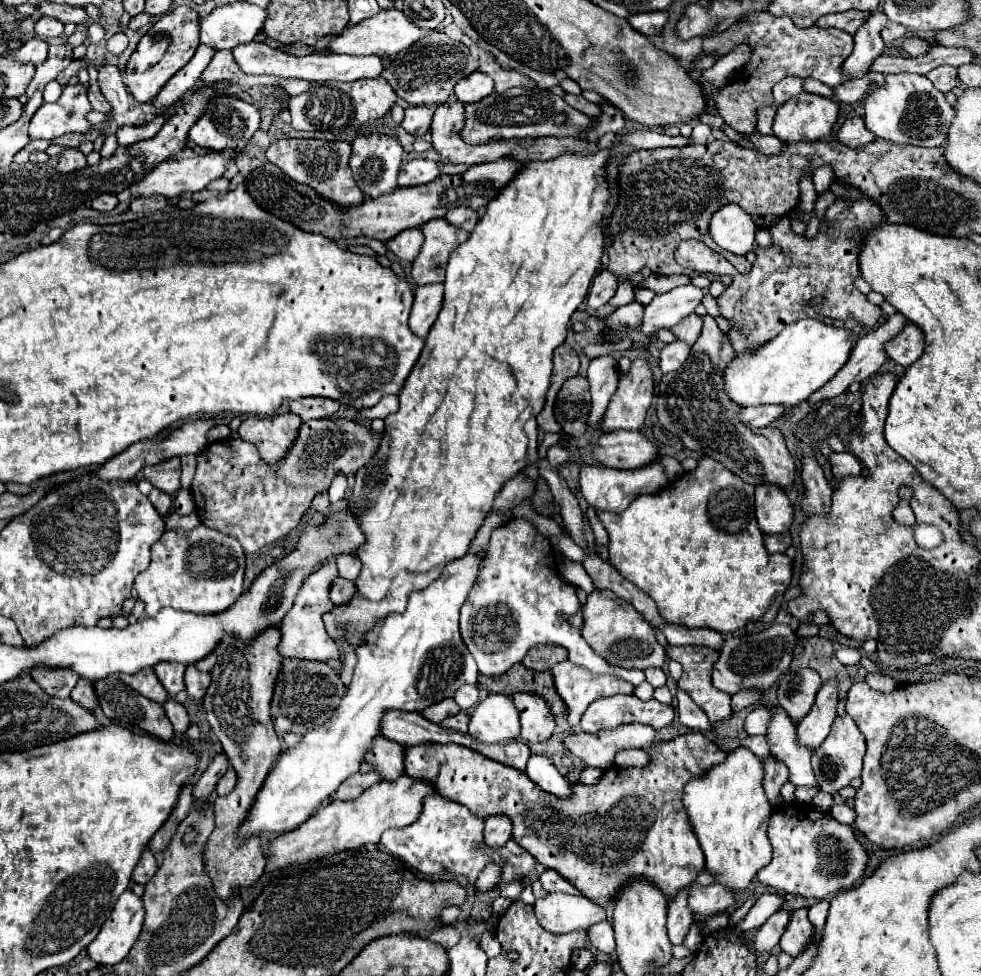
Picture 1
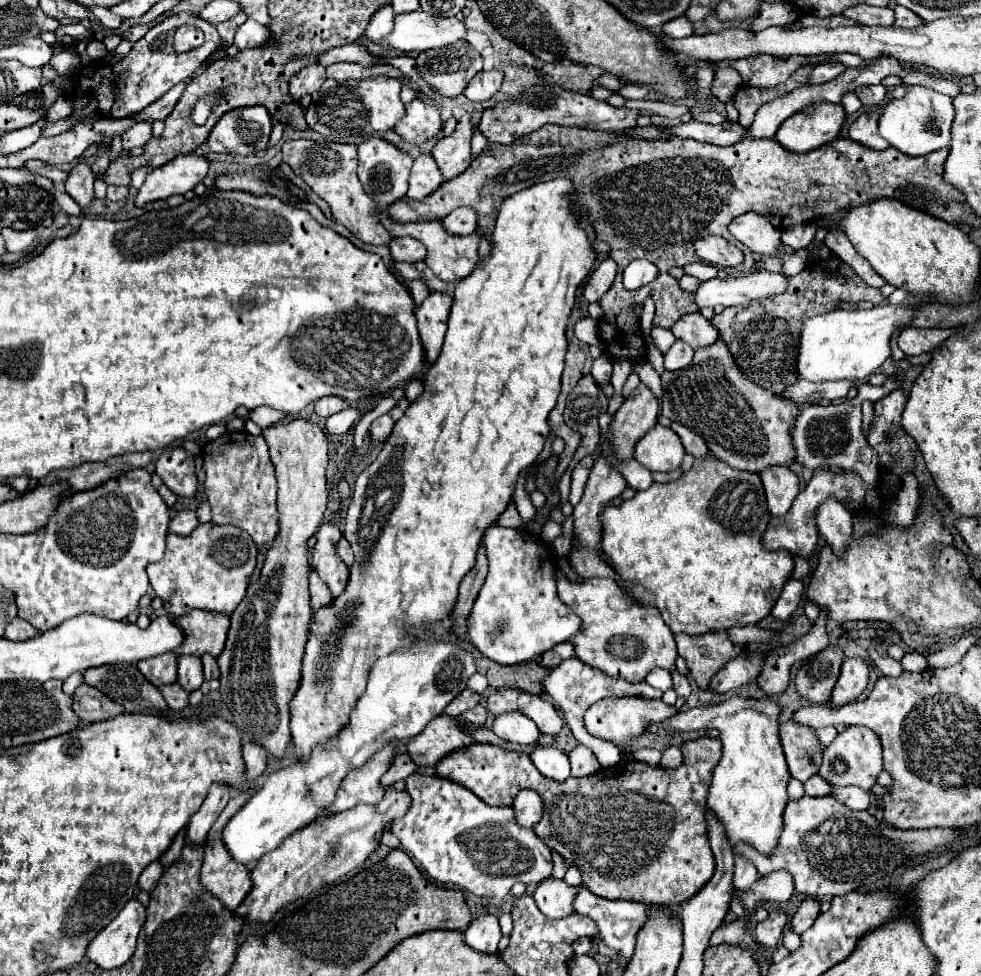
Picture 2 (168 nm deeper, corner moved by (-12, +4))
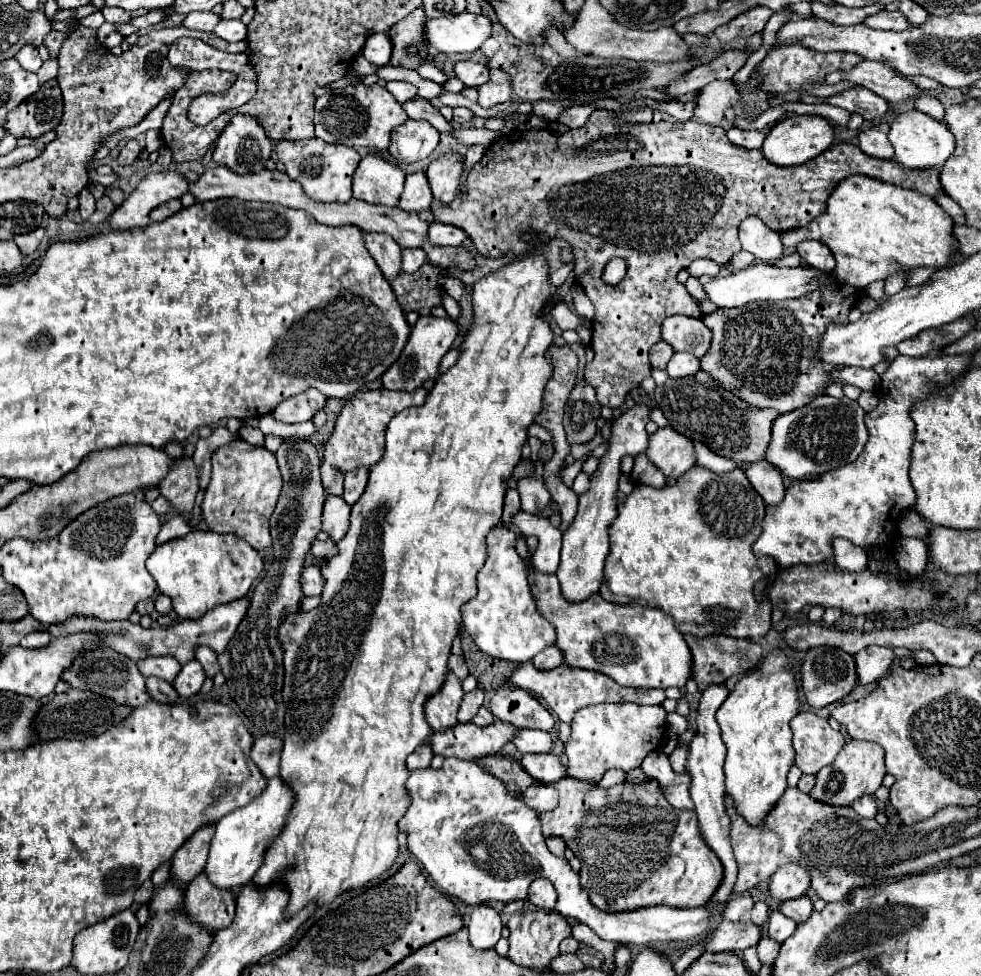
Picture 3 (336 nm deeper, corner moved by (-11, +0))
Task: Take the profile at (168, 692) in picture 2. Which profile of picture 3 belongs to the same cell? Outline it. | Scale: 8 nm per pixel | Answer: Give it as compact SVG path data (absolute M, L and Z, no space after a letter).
M146 678L146 688L150 690L150 696L162 704L176 704L180 698L178 692L174 690L174 686L160 678Z

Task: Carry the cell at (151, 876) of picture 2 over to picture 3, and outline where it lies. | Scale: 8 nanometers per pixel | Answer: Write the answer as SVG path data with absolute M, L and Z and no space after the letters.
M146 880L144 886L136 890L134 900L136 900L138 904L148 904L148 900L152 898L152 894L154 894L154 884L152 884L152 880Z

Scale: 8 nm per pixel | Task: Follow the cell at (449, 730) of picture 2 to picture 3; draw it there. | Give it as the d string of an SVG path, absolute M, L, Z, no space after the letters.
M496 720L490 726L474 726L472 722L456 724L450 730L442 730L432 734L430 746L434 754L444 758L462 758L462 760L478 760L490 754L498 754L500 748L512 740L518 732L516 726L504 724Z

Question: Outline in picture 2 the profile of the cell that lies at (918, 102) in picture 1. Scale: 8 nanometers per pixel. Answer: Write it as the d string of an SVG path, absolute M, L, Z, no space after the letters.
M907 86L905 98L891 100L885 106L879 118L879 132L899 152L907 156L925 156L949 146L953 116L955 110L953 110L953 100L949 96L929 90L925 86Z

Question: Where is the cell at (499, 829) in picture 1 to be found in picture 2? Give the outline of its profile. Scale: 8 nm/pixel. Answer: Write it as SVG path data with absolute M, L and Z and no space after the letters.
M521 790L513 802L513 808L521 826L535 826L543 818L543 798L535 790Z

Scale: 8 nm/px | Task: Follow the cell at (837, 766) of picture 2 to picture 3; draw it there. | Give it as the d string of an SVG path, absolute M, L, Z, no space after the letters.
M846 740L842 748L842 758L836 758L830 766L822 768L816 774L816 786L810 792L812 798L820 802L828 802L834 806L850 806L856 798L864 794L874 794L884 778L884 750L876 742L866 740Z

